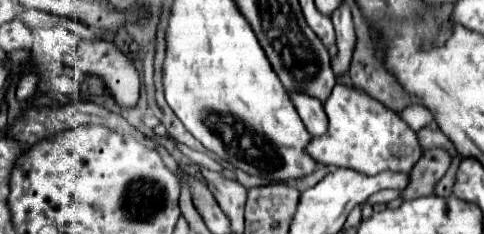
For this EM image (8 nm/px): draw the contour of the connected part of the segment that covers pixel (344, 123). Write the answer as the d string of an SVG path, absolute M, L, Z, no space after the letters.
M336 83L324 103L324 111L328 115L328 131L320 137L312 137L304 147L304 153L320 165L346 167L364 175L378 175L382 171L410 173L422 157L416 133L400 119L398 113L384 107L364 91Z

